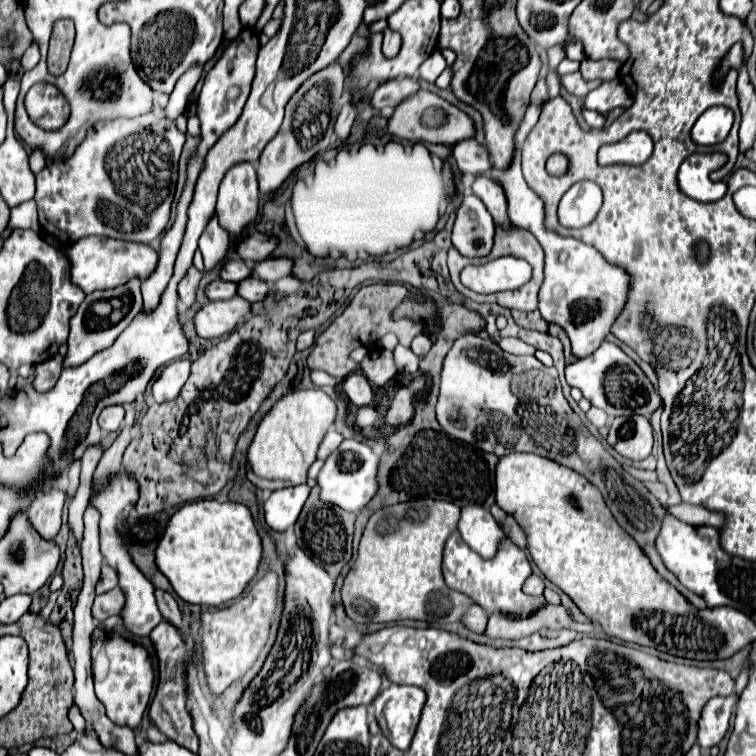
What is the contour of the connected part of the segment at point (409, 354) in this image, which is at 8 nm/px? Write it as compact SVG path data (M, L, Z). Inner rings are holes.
M398 344L398 346L392 350L392 354L394 354L394 362L396 362L398 372L404 372L404 374L416 374L416 372L418 372L420 356L416 356L410 348Z

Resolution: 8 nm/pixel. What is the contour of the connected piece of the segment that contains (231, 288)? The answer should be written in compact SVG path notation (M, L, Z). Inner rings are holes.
M214 280L206 286L204 292L206 292L208 300L228 300L228 298L236 296L236 284L224 282L224 280Z

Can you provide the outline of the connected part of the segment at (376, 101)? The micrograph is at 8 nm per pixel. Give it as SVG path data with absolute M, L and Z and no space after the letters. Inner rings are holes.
M394 78L394 80L380 82L372 94L372 108L378 111L380 116L389 118L394 112L396 104L400 104L400 100L406 100L408 96L412 96L412 92L416 92L416 90L420 90L420 86L412 78Z

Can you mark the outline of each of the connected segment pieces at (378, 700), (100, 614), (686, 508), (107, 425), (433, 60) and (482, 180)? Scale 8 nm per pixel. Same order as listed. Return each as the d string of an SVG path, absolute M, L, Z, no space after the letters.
M390 684L372 702L374 716L382 734L402 752L408 750L412 742L424 700L424 690L418 686Z
M114 588L106 594L100 594L94 598L94 604L92 604L92 618L96 622L102 622L106 620L108 616L114 616L114 614L120 614L120 608L124 606L124 594L120 594L120 588Z
M680 502L672 508L668 508L672 512L672 516L676 516L678 520L684 520L686 524L694 524L694 526L714 526L720 528L722 526L722 514L718 512L710 512L702 506L692 506L686 502Z
M114 404L114 406L106 406L102 412L100 412L100 428L104 432L112 432L112 430L118 430L120 424L124 420L124 408L120 404Z
M436 50L436 52L432 52L432 54L420 64L418 76L420 76L420 80L434 82L434 80L440 76L440 72L442 72L444 68L446 68L446 60L442 58L440 50Z
M478 176L472 184L472 192L482 198L496 224L510 226L510 220L506 216L506 200L504 200L504 192L500 190L500 184L490 180L488 176Z

